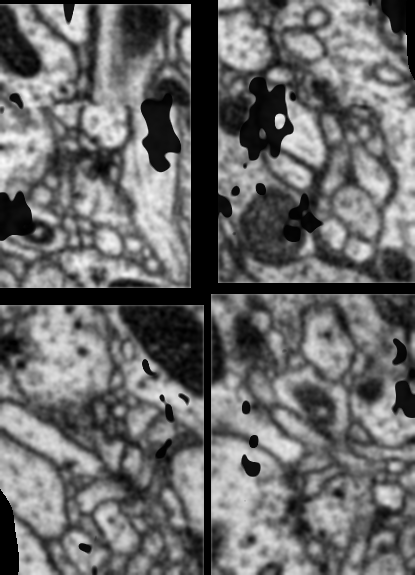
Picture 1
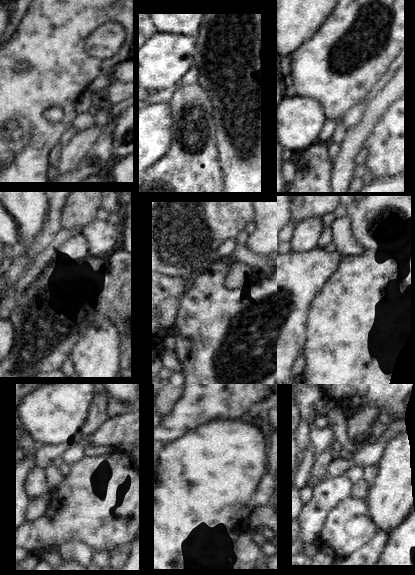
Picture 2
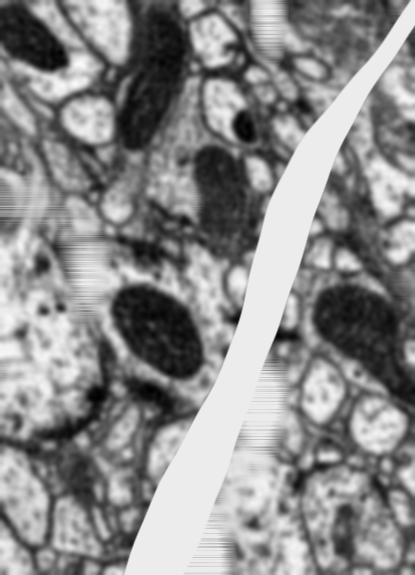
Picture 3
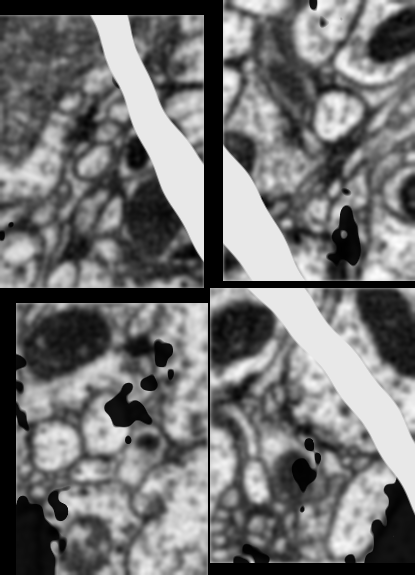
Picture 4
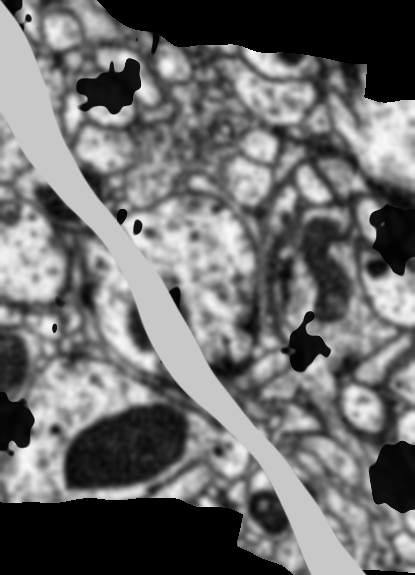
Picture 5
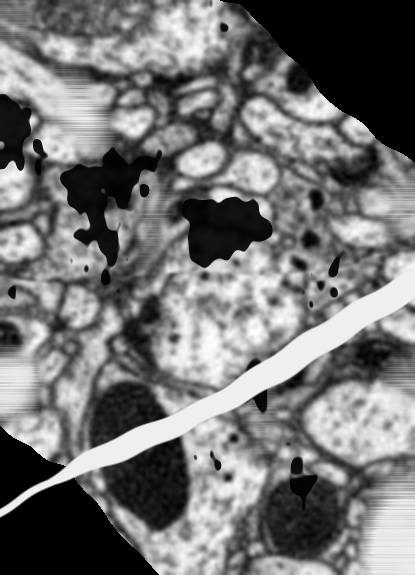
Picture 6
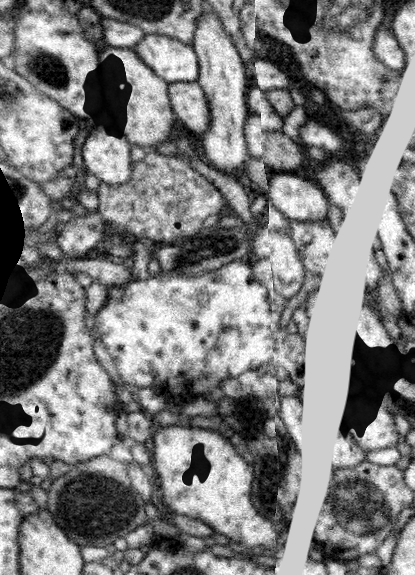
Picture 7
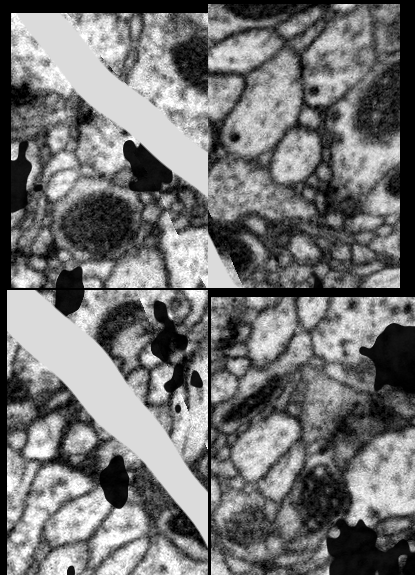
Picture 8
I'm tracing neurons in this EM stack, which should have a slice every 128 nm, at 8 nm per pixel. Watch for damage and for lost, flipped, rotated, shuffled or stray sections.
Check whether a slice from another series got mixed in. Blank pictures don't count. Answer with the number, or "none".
none

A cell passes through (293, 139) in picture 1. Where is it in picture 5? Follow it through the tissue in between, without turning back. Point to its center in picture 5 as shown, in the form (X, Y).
(397, 295)

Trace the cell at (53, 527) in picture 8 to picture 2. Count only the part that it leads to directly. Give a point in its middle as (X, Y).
(125, 176)

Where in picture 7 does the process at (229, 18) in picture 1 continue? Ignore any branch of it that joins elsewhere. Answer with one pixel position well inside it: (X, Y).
(173, 62)

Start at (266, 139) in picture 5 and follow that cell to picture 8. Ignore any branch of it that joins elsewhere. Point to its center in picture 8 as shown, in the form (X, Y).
(62, 567)

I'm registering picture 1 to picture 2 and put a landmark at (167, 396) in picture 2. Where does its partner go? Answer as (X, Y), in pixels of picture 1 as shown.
(280, 407)

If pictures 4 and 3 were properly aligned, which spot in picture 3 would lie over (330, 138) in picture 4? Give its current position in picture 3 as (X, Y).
(98, 145)

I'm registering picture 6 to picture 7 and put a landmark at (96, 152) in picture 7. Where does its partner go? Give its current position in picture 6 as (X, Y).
(13, 251)

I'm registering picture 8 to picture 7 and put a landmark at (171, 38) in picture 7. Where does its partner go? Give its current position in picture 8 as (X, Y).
(231, 33)

